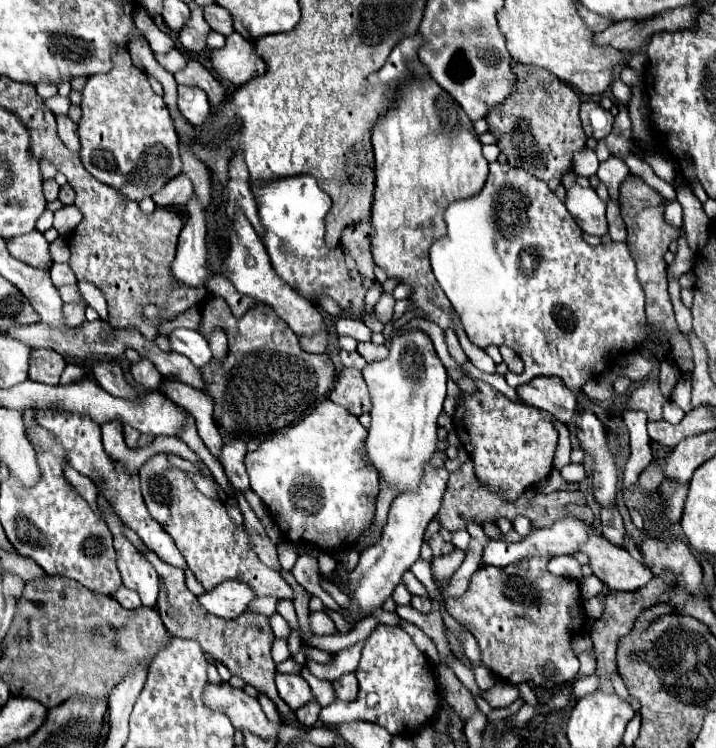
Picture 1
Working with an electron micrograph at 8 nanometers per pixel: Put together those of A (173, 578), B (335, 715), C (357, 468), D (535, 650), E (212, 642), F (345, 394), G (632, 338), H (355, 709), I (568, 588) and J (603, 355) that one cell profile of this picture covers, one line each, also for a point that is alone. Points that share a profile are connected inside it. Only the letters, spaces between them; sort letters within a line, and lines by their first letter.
A E
B H
C
D I
F
G J

